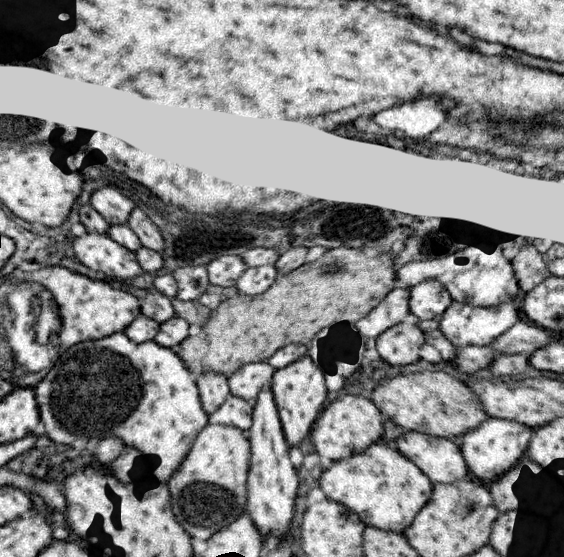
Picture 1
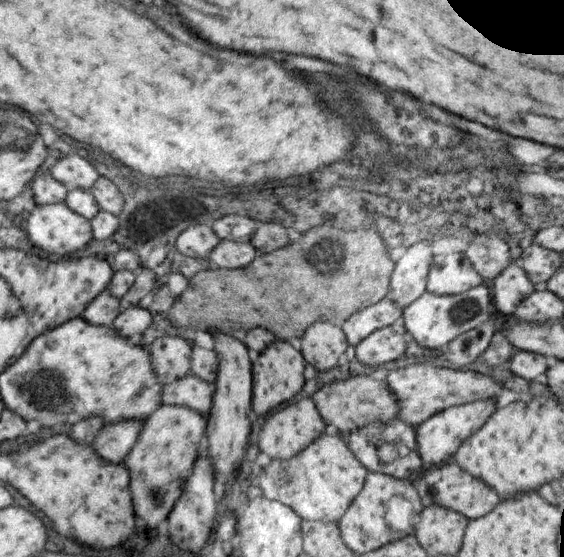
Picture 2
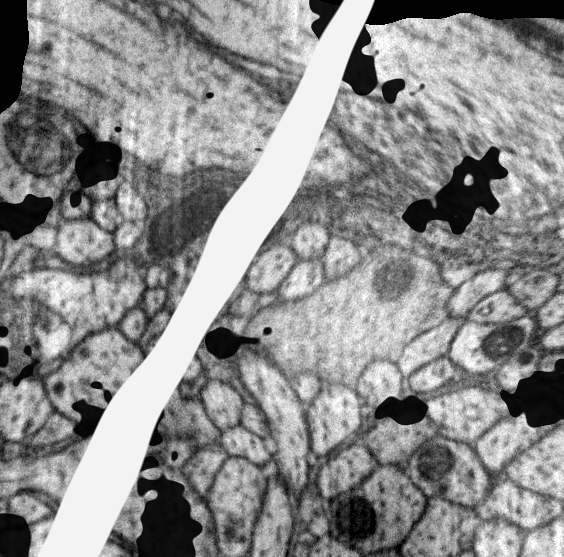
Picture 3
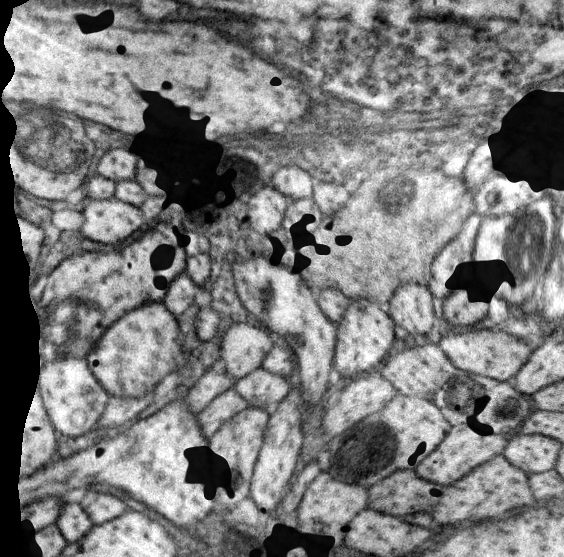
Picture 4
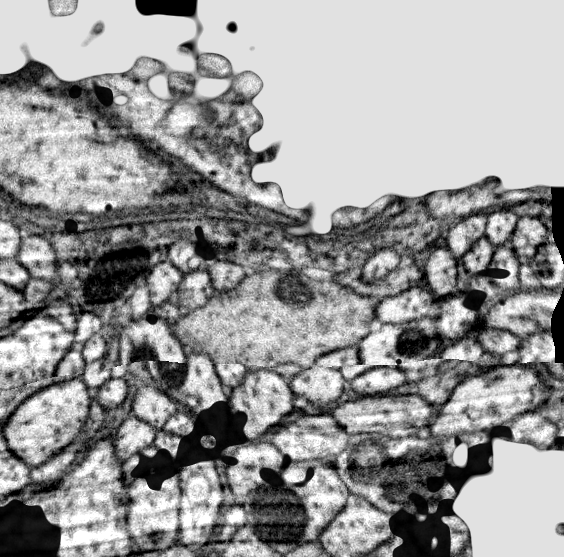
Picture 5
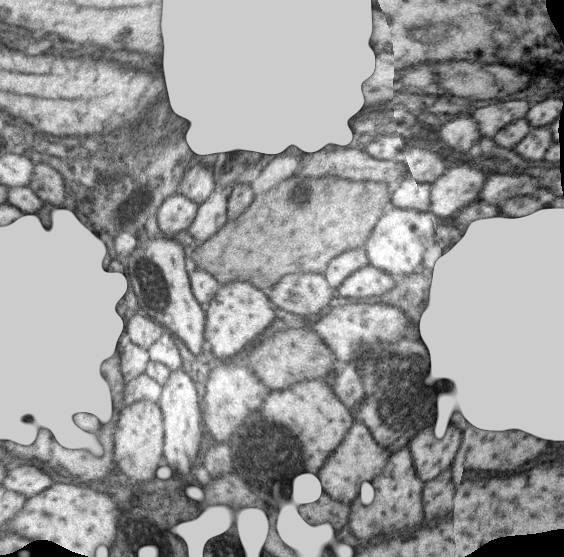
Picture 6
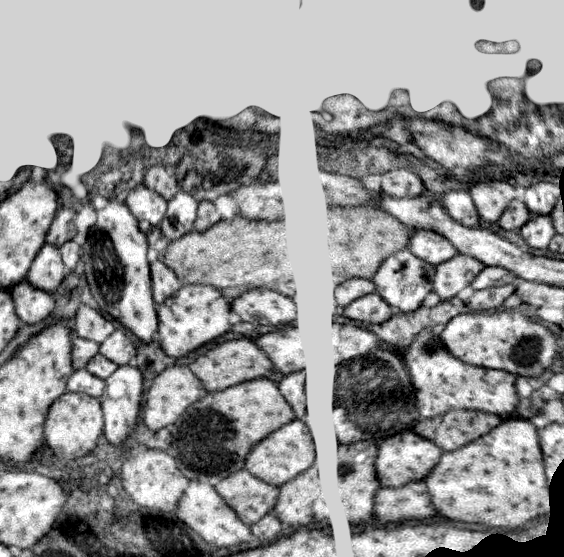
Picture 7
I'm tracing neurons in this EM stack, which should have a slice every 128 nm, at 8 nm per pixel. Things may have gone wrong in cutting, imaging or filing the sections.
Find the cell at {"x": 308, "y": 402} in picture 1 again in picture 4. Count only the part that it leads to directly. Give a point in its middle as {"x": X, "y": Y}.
{"x": 368, "y": 331}

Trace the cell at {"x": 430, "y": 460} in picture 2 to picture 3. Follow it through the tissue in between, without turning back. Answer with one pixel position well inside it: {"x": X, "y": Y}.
{"x": 512, "y": 435}

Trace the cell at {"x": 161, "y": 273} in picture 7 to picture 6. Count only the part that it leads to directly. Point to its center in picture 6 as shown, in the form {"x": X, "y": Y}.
{"x": 204, "y": 287}

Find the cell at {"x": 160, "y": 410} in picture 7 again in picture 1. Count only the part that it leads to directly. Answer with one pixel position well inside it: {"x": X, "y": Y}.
{"x": 351, "y": 422}

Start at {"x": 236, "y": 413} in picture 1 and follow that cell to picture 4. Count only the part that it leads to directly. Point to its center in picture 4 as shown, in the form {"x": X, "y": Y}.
{"x": 261, "y": 390}

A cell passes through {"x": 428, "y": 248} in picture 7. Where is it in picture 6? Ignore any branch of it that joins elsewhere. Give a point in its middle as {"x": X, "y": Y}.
{"x": 419, "y": 165}

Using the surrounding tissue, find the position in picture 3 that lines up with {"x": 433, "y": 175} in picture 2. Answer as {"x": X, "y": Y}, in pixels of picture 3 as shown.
{"x": 509, "y": 226}

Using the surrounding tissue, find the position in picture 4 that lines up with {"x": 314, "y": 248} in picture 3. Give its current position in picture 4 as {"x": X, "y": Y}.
{"x": 303, "y": 196}

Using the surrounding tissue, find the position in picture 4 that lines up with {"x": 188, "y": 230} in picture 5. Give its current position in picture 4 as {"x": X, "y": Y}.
{"x": 292, "y": 150}

